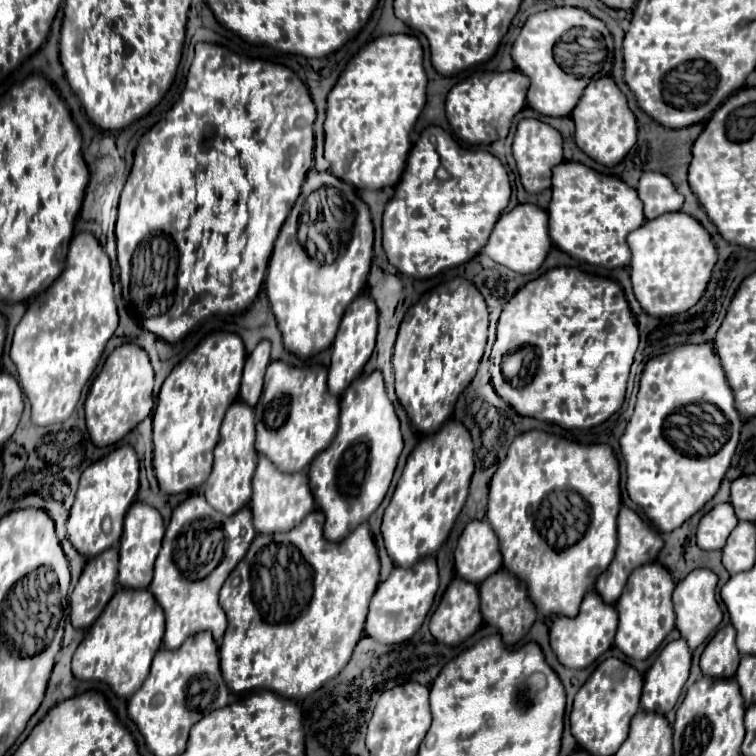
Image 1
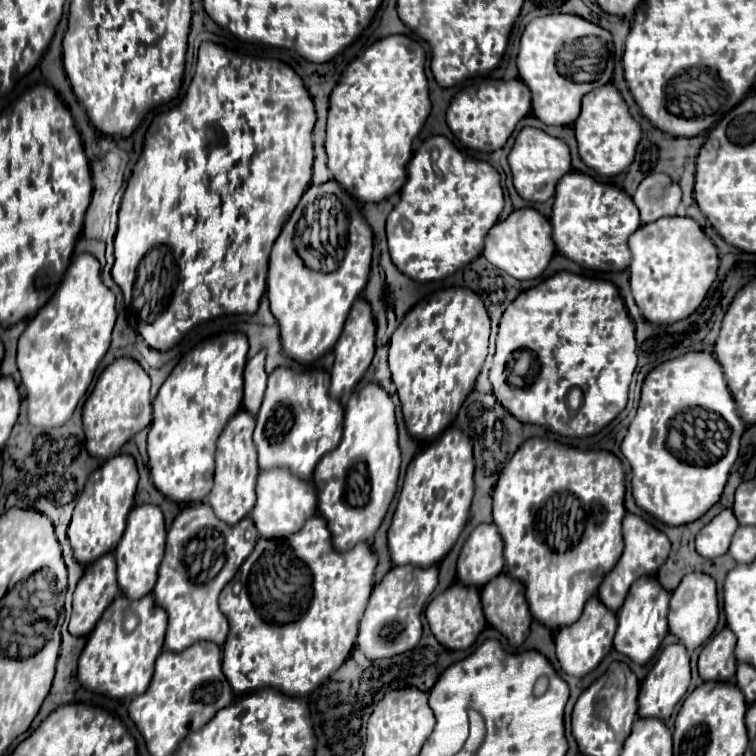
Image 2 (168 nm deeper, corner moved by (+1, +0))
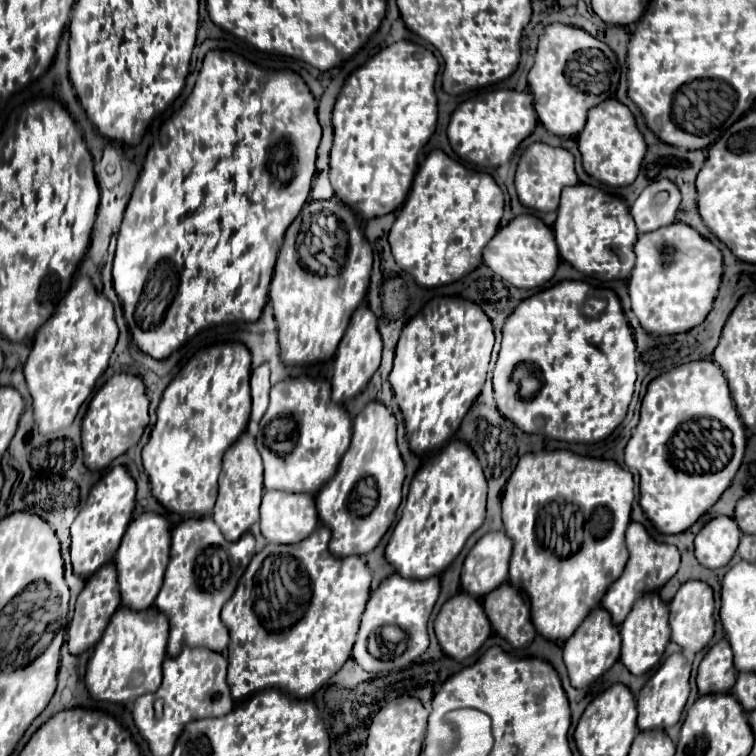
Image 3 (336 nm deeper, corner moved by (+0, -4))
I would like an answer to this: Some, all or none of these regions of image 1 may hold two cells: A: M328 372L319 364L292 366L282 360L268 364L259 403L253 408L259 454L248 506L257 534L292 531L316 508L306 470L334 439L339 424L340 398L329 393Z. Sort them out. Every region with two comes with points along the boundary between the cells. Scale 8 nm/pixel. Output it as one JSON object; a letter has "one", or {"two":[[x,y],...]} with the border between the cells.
{"A":{"two":[[259,454],[263,454],[277,468],[284,472],[305,471]]}}

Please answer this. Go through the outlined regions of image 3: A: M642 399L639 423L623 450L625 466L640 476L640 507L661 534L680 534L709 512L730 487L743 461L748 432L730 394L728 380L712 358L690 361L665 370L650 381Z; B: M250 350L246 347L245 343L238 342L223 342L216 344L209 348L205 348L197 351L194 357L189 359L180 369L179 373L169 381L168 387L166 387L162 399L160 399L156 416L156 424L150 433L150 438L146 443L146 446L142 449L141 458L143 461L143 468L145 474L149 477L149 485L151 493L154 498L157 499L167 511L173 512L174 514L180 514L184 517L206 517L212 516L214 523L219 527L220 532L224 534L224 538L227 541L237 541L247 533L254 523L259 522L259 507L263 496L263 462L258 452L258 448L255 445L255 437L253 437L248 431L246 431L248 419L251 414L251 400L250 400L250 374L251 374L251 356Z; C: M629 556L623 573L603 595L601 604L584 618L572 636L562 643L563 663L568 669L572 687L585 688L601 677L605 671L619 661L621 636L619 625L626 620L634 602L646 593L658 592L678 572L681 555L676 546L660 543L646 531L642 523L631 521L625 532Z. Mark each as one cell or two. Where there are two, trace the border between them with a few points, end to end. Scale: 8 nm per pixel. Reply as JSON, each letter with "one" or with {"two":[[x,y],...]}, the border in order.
{"A":"one","B":{"two":[[245,430],[223,453],[217,478],[216,500],[213,504],[211,515]]},"C":{"two":[[600,604],[610,615],[611,620],[618,626]]}}

